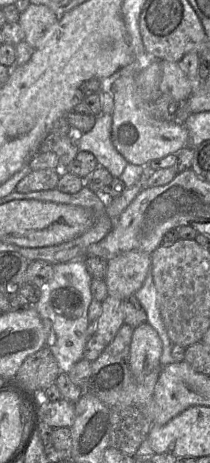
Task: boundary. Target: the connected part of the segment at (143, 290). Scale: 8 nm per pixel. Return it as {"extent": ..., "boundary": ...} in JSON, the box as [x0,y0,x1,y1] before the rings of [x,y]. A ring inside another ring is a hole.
{"extent":[135,270,173,366],"boundary":[[[151,270],[142,287],[136,292],[135,296],[147,315],[147,323],[149,323],[155,329],[161,339],[162,354],[160,357],[160,365],[166,366],[170,363],[173,363],[171,356],[173,343],[167,334],[166,328],[161,318],[157,301],[157,291],[154,285]]]}

